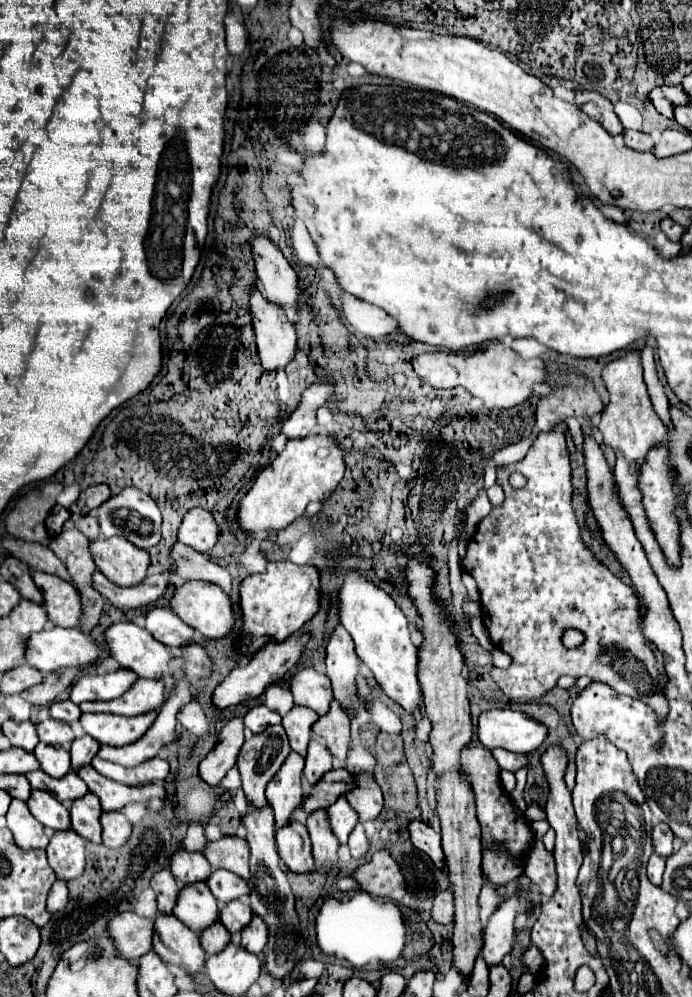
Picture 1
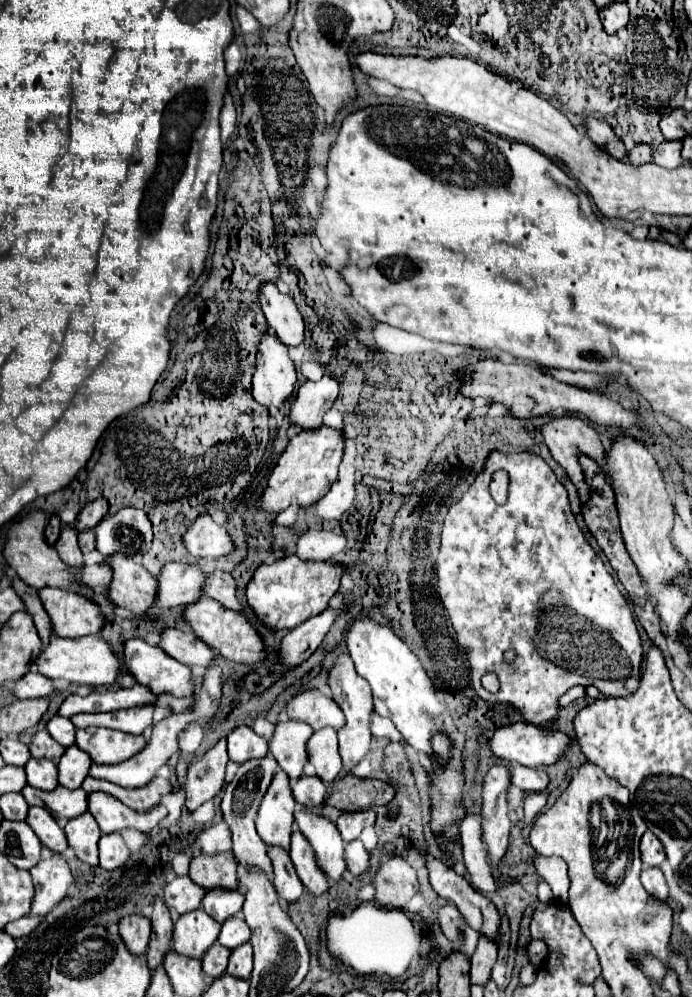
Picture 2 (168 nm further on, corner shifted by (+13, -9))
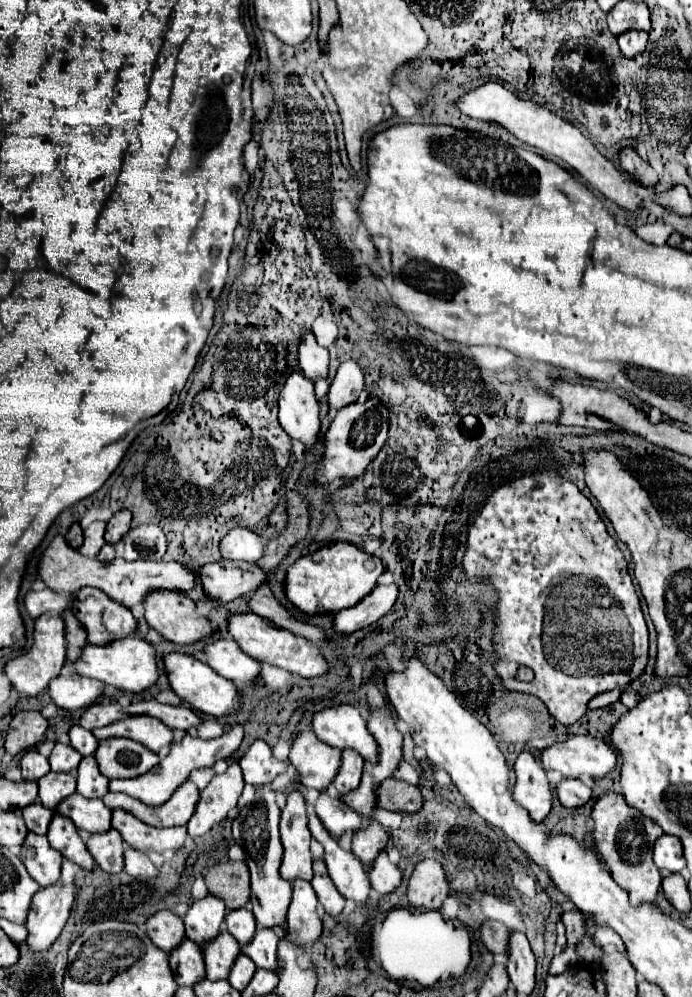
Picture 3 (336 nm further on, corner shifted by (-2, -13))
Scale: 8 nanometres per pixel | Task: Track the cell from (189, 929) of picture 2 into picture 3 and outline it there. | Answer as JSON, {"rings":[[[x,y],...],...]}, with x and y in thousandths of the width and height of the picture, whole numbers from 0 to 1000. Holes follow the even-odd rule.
{"rings":[[[322,934],[305,946],[299,946],[293,950],[296,970],[299,970],[299,982],[302,984],[328,982],[340,962],[345,960],[345,956],[348,956],[345,946],[340,946],[340,942],[334,942],[334,938],[328,938],[328,934]]]}

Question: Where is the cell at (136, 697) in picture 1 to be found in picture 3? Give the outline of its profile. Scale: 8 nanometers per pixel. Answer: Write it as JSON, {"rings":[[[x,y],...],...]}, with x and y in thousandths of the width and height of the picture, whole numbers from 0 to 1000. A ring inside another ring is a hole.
{"rings":[[[186,719],[181,723],[169,723],[163,727],[137,731],[134,737],[140,741],[158,741],[158,739],[181,739],[181,741],[195,741],[198,745],[212,747],[215,753],[230,755],[236,749],[244,749],[250,743],[250,733],[230,725],[224,719]]]}

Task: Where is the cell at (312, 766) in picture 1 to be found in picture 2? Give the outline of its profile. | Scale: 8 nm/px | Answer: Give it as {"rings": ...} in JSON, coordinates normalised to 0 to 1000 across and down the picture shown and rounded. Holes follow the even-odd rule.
{"rings":[[[436,777],[425,787],[425,801],[442,809],[465,809],[474,791],[460,777]]]}

